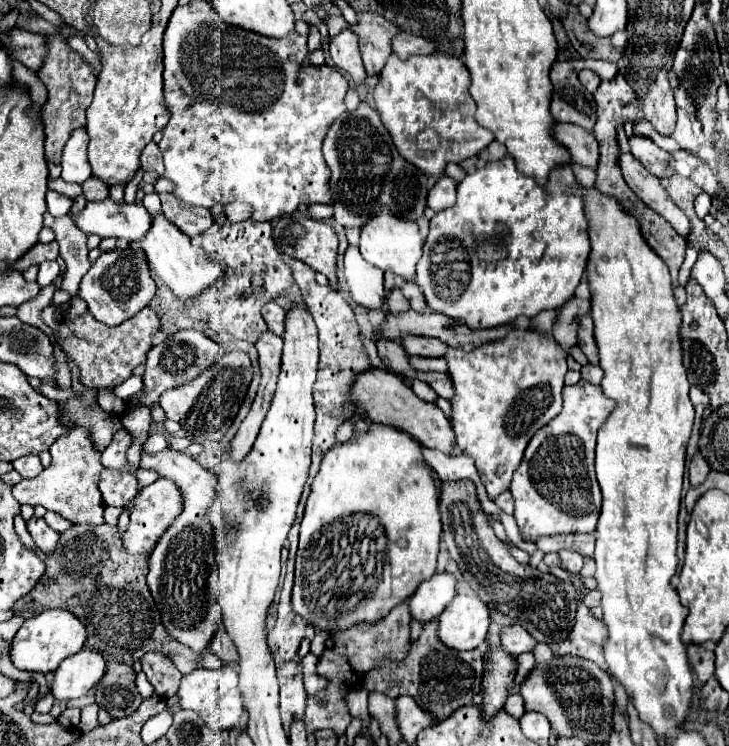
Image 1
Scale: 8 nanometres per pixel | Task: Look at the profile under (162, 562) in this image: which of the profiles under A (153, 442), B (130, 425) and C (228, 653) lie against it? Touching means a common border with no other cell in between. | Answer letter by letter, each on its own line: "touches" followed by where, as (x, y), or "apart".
A: touches (154, 452)
B: touches (139, 459)
C: touches (213, 636)

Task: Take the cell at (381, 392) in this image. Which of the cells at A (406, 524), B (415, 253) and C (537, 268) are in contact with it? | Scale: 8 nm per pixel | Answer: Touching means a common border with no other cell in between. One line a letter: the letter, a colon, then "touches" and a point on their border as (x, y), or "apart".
A: touches (401, 430)
B: apart
C: apart

